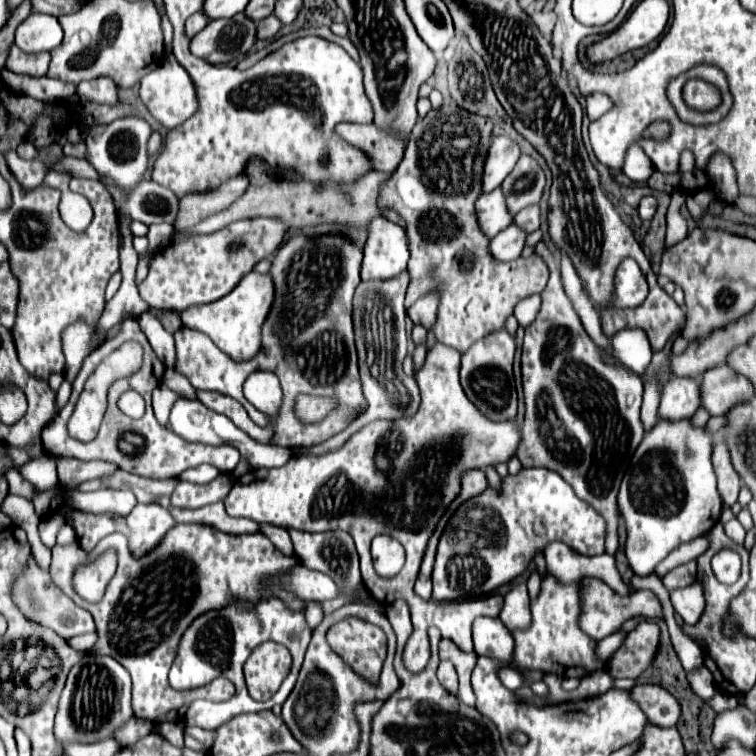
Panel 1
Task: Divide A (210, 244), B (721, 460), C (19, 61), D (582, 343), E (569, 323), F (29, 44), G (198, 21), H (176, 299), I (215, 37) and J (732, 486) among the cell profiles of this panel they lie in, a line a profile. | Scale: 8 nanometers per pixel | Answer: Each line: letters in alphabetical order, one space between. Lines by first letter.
A H
B J
C
D E
F
G
I

